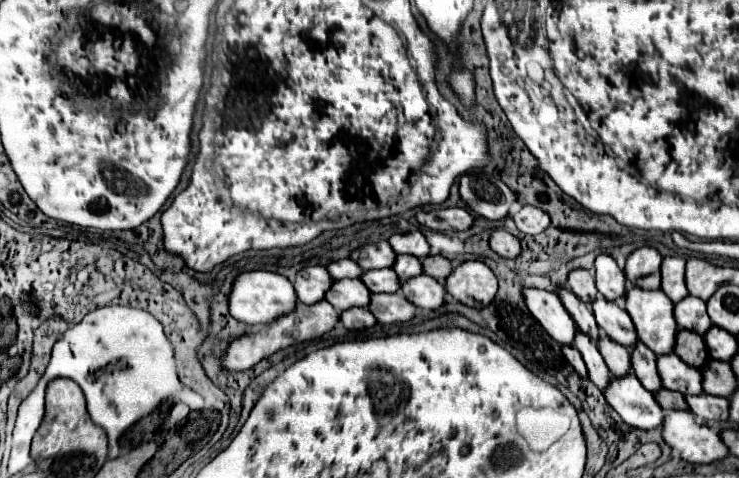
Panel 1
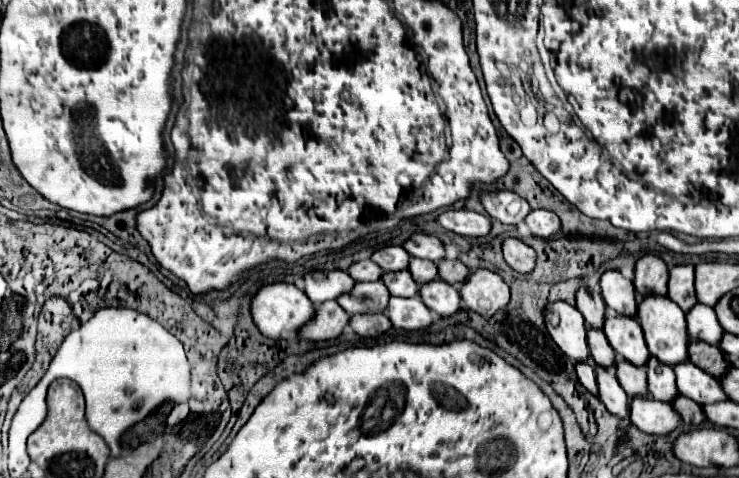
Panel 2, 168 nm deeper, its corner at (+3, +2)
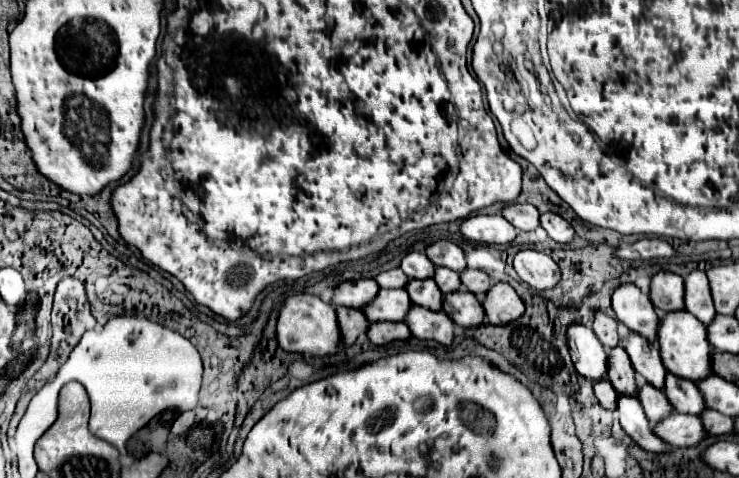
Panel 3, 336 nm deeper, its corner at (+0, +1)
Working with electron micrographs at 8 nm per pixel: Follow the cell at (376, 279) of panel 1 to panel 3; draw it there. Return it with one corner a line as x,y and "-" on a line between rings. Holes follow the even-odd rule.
411,279
405,289
407,289
407,293
415,305
421,305
421,307
433,309
433,311
441,309
443,293
437,289
437,283
433,279
425,279
425,281

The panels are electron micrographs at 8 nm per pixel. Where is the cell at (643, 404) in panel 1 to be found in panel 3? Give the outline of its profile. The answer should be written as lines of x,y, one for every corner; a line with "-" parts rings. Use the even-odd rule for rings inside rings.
671,413
665,421
653,425
657,437
673,447
695,447
705,437
705,427
699,417

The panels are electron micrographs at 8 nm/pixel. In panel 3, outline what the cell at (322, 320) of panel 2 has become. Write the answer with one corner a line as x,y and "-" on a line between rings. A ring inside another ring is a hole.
337,307
337,317
339,317
339,327
343,335
345,345
353,345
361,331
369,329
369,321
363,311
351,309
351,307

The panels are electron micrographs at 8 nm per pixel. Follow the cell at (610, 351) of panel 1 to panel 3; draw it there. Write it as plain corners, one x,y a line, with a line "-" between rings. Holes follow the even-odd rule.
645,383
641,389
639,389
639,395
637,399
641,401
645,413
647,413
647,419
651,423
657,423
657,421
663,421
665,417
669,417
669,413
673,413
673,405
669,403
669,399
665,397
665,393
661,389
655,389
653,385

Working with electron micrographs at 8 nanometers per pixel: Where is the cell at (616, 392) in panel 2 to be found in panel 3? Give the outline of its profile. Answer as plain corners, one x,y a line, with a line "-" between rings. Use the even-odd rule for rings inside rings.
619,395
619,405
617,405
617,413
621,419
621,427
623,431
647,453
669,453
671,445
667,445
665,441
661,441
653,429
649,419
645,417
645,411
641,409
641,403
633,397
625,397

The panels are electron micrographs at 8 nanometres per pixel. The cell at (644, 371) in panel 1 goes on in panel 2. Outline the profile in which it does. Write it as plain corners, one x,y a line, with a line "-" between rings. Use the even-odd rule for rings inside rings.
650,356
650,360
646,362
646,372
648,372
648,392
654,400
670,402
672,398
678,396
676,376
668,364
662,364
660,360
654,360
654,356

